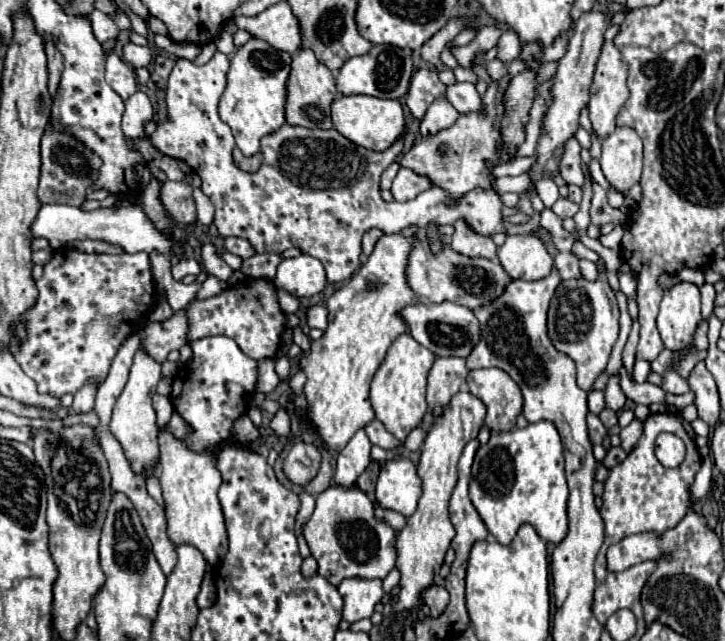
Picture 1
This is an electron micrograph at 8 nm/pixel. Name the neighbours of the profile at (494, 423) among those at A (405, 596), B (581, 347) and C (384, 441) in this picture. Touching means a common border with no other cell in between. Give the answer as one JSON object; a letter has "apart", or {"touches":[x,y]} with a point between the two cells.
{"A":{"touches":[480,401]},"B":"apart","C":"apart"}

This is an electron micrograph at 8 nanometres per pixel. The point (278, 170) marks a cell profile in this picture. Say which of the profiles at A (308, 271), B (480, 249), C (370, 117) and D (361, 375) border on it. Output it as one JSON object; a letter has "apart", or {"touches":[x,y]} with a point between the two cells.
{"A":{"touches":[320,261]},"B":{"touches":[471,226]},"C":{"touches":[363,145]},"D":{"touches":[350,276]}}

